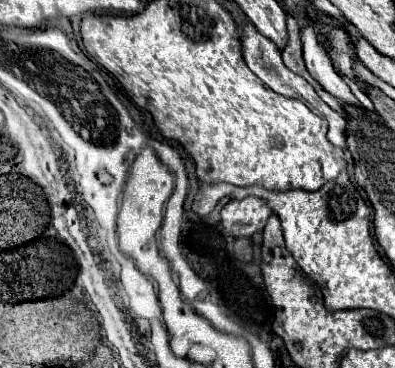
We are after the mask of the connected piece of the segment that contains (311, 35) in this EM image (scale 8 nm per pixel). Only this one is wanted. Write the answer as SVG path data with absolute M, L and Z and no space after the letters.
M304 24L302 30L302 44L304 44L304 64L308 74L334 98L338 98L344 104L350 106L360 106L348 84L336 74L330 58L326 56L324 50L324 40L312 30L312 26Z

